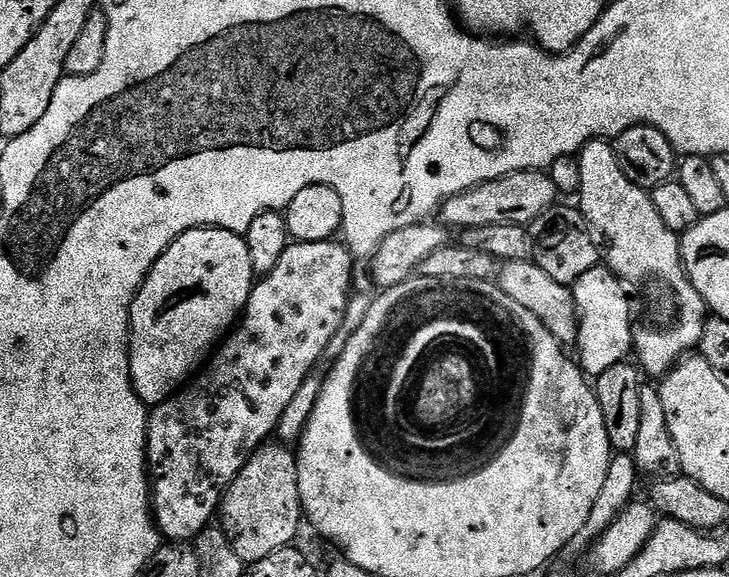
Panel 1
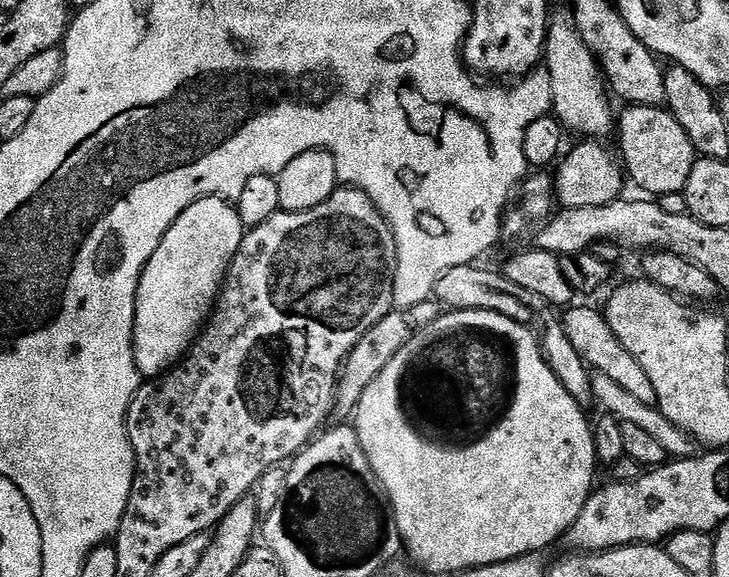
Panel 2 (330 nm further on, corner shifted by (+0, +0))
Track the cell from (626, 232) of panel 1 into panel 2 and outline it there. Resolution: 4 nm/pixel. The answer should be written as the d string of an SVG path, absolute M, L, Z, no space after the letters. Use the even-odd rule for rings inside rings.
M553 11L548 25L548 41L544 47L544 60L546 70L550 74L550 94L552 95L552 112L557 120L564 125L569 133L577 132L580 138L605 138L604 136L613 135L614 132L614 112L608 105L610 92L606 87L606 81L600 71L600 66L596 62L596 56L586 46L579 28L576 26L575 15L571 11Z

